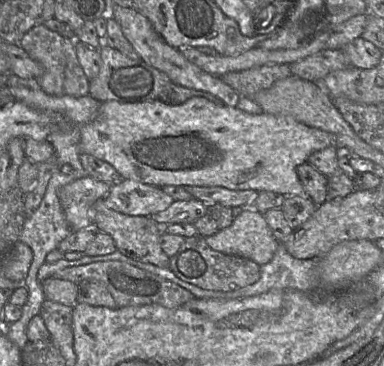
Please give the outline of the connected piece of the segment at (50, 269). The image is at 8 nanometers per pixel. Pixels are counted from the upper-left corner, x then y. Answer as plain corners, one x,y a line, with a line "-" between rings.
280,242
278,248
270,262
267,264
261,265
261,276
259,280
254,283
253,285
231,291
231,292
221,292
221,291
211,291
211,290
204,290
192,284
189,284
181,279
179,279
170,269
169,267
158,267
150,263
143,263
140,261
136,261
130,257
123,255
121,252
116,250
115,252
107,255
102,256
87,256
83,255
78,260
66,260
65,258
58,260
55,263
44,263
38,271
37,278
40,282
44,282
47,279
53,278
54,275
65,268
75,267
75,266
83,266
87,264
91,264
94,262
101,262
101,261
110,261
110,260
117,260
121,262
128,263
132,266
140,268
142,270
146,270
154,275
157,275
163,279
171,281
178,286
184,288
185,290
189,291
195,298
198,299
222,299
222,300
231,300
231,299
241,299
250,296
257,296
263,293
266,293
272,289
296,289
302,292
307,293
315,293
318,290
321,290
320,287
320,278
318,275
318,259
297,259
294,258
292,255
288,253
286,250
285,245

